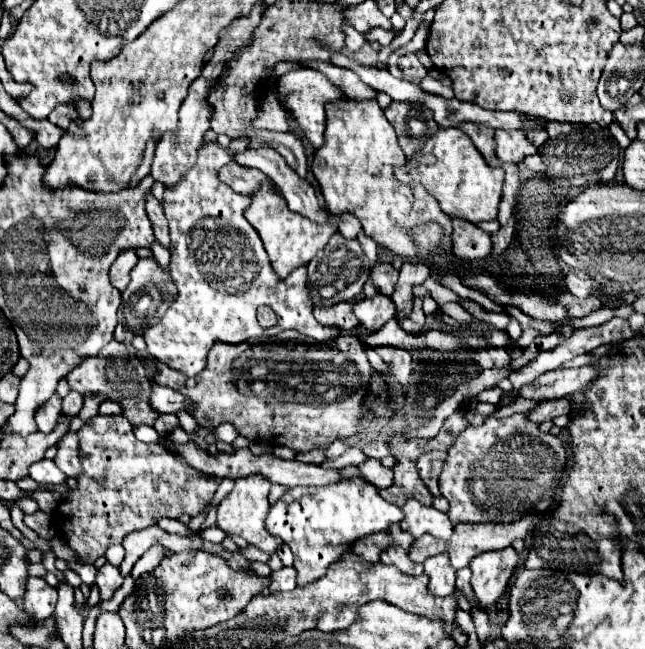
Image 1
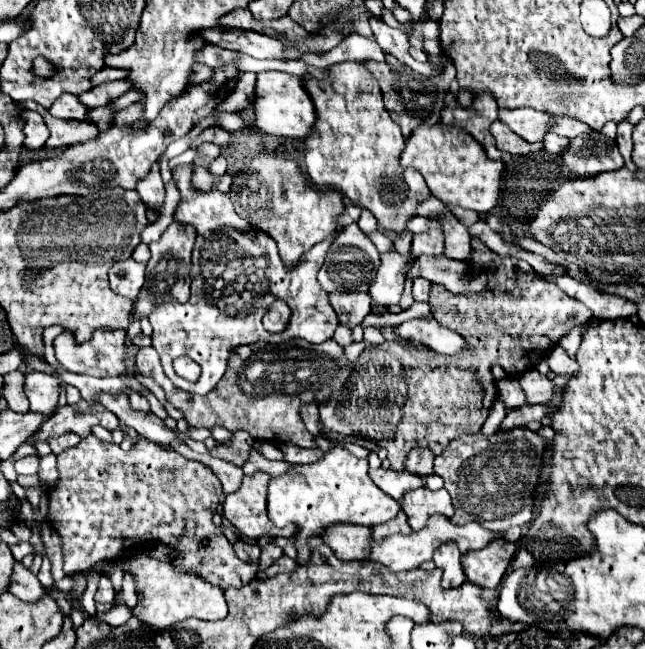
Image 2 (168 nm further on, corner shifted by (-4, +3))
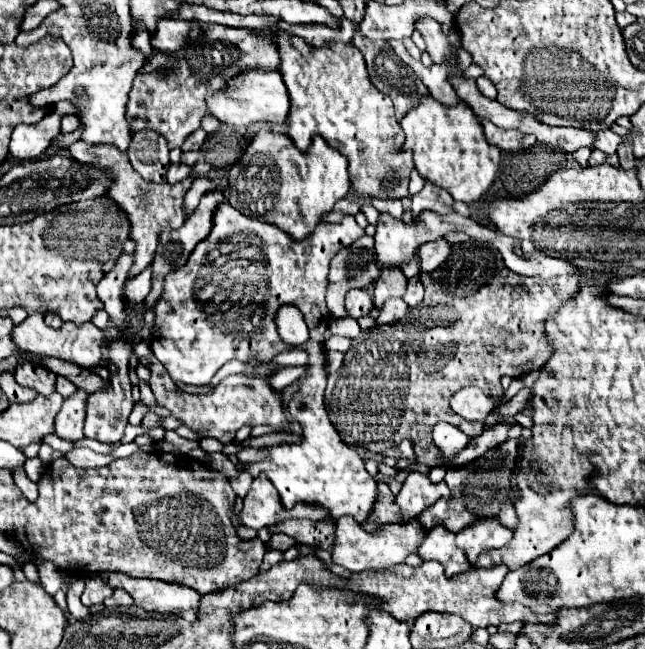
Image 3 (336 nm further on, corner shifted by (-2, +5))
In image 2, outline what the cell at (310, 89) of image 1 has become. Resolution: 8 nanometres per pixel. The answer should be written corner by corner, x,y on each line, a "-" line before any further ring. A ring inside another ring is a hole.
262,71
256,77
256,87
254,87
254,117
242,117
246,125
268,133
268,135
280,135
280,137
296,137
304,139
308,133
312,133
312,125
316,121
316,111
312,105
312,99
300,85
302,77
278,73
278,71

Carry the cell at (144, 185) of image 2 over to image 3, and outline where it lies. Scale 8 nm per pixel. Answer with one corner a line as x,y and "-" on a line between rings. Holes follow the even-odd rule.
138,131
128,147
128,157
142,179
152,183
166,181
166,169
170,163
168,147
164,137
156,131

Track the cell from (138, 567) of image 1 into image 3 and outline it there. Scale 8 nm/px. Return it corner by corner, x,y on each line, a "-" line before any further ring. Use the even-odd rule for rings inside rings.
114,589
112,597
106,598
103,603
109,609
113,609
114,607
132,607
134,605
132,597
126,591
122,591
122,589

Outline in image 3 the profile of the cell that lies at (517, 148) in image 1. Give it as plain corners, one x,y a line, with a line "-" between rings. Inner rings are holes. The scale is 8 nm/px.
486,119
480,121
484,127
484,135
488,139
488,143
504,149
504,151
516,151
516,149
526,149
534,145
534,137
532,135
522,135
520,131
506,131
500,127
494,127
494,123
486,123

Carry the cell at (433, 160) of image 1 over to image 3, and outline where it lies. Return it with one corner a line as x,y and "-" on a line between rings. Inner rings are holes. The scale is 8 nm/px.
424,97
402,121
406,141
402,149
414,153
414,165
422,179
446,189
454,201
476,203
490,189
500,167
500,149
484,137
482,125
468,105
446,107

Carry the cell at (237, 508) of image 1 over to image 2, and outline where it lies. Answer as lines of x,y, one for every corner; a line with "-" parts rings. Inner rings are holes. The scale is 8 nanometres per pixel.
256,473
252,477
244,477
240,489
236,493
226,495
224,501
224,517
238,527
246,537
258,539
262,535
276,537
292,537
297,533
294,524
278,529
268,519
266,497
268,497
268,473

